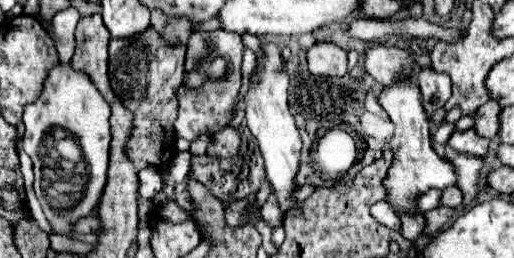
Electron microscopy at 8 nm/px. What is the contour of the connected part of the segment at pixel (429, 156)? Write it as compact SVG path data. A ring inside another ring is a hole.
M413 78L397 80L391 86L385 86L377 100L395 124L395 134L389 140L393 150L393 164L389 166L389 174L385 176L385 202L389 202L395 212L417 214L417 198L425 194L429 188L445 190L447 186L455 186L453 166L439 158L431 148L429 118L421 106L421 90Z

